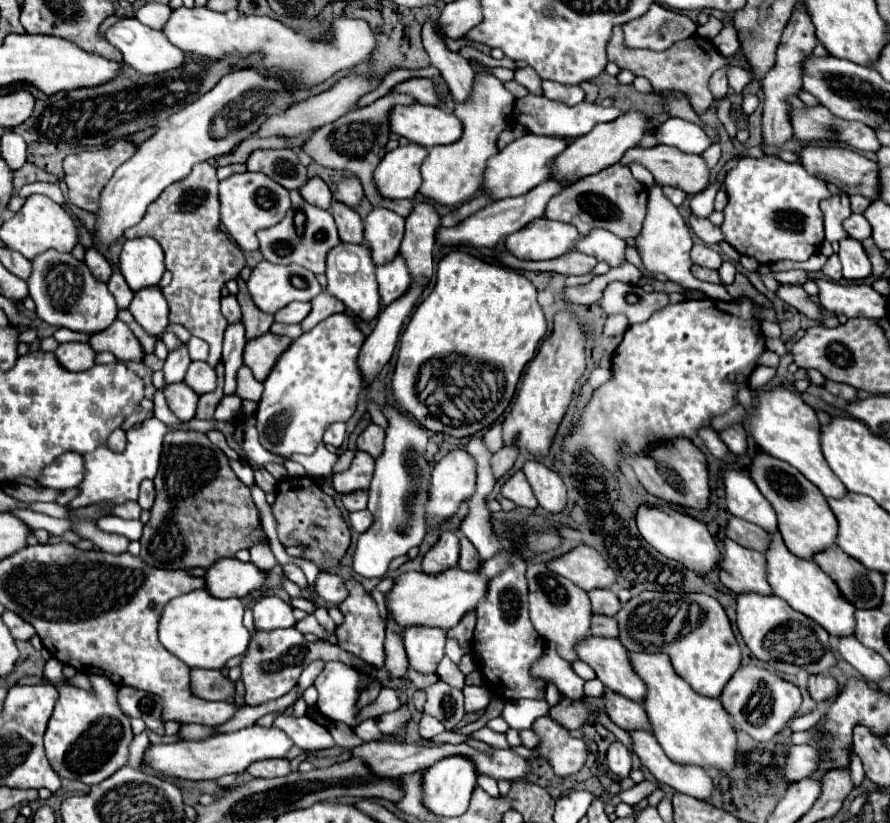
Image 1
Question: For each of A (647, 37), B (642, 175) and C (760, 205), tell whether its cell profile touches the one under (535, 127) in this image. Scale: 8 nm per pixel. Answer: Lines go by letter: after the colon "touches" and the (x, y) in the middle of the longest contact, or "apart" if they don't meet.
A: apart
B: apart
C: apart

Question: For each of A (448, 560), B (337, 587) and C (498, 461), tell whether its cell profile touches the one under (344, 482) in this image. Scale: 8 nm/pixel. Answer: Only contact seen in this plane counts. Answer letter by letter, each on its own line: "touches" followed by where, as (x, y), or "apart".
A: apart
B: apart
C: apart

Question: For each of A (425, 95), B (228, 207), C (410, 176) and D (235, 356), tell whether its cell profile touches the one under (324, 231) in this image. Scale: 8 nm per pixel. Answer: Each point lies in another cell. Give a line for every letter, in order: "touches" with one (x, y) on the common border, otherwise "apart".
A: apart
B: touches (275, 223)
C: apart
D: apart

